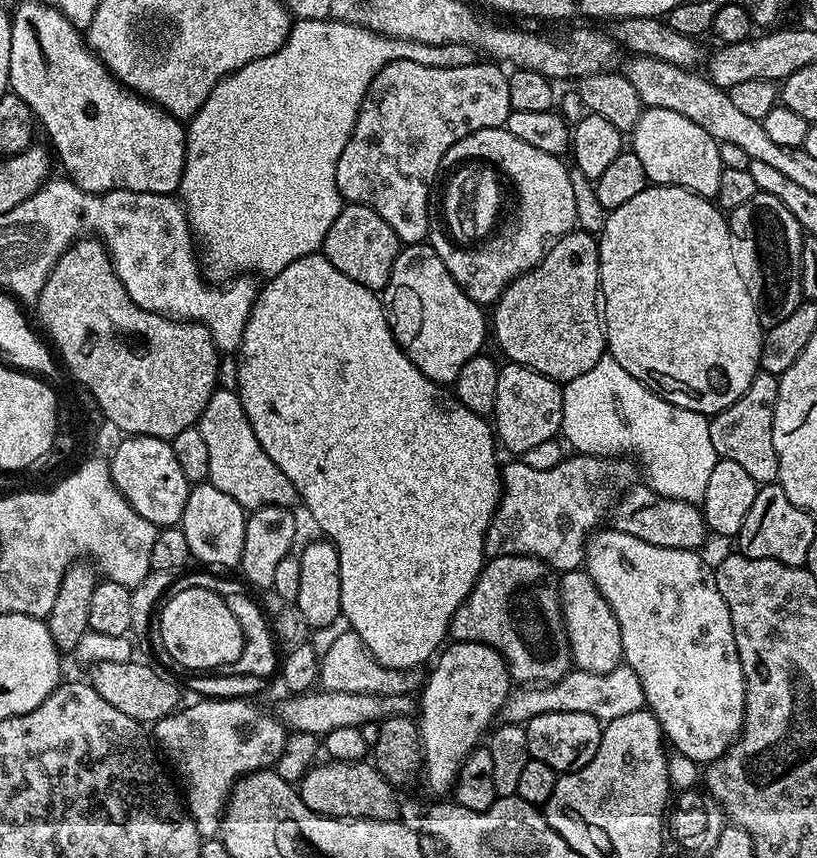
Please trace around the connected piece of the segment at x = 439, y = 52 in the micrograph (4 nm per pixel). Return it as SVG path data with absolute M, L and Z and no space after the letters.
M296 20L288 34L288 40L274 54L266 54L266 58L258 58L246 66L242 66L228 77L224 77L211 91L203 106L187 121L186 131L186 166L182 170L182 182L178 189L179 199L188 214L188 225L192 227L193 237L202 249L202 268L207 279L212 282L227 282L245 274L261 272L264 278L277 276L290 262L298 262L298 258L310 256L321 251L326 234L335 218L338 218L342 201L337 186L337 166L346 142L352 137L354 122L358 118L358 110L362 106L362 98L370 86L370 82L386 66L395 60L422 62L422 66L453 68L477 63L478 54L470 46L461 44L415 44L413 40L396 40L392 36L382 36L371 32L357 24L347 24L341 20Z

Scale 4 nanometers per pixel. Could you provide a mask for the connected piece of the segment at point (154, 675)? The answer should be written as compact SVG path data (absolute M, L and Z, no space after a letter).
M133 658L122 662L102 662L97 664L91 669L90 683L94 690L98 690L98 694L102 694L102 698L106 698L106 702L110 702L110 706L122 710L122 714L127 714L129 718L134 718L140 724L152 726L156 721L166 718L181 707L180 688L170 677L163 676L158 669L151 668L148 664L139 664L138 660Z

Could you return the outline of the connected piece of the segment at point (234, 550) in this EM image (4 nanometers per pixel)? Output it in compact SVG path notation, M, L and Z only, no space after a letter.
M210 483L197 484L189 491L184 516L179 527L186 534L193 561L213 564L216 568L235 569L242 558L242 542L246 542L246 509L238 506L230 494L222 494Z

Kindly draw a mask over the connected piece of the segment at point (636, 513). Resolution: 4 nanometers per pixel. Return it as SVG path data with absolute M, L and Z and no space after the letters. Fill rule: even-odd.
M640 482L637 488L631 488L623 493L624 501L621 504L619 501L618 507L611 513L611 527L634 534L634 538L642 538L642 542L650 542L650 546L666 546L674 550L703 549L704 539L709 539L710 533L703 511L697 505L658 496L644 482Z

